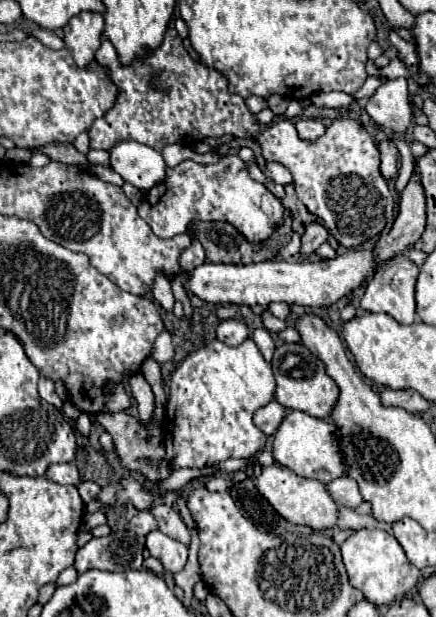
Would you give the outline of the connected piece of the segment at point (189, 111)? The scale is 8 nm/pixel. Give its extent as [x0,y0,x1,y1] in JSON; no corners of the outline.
[89,27,259,151]

